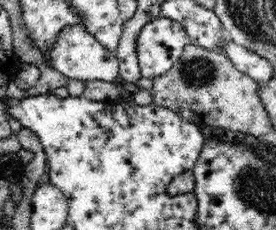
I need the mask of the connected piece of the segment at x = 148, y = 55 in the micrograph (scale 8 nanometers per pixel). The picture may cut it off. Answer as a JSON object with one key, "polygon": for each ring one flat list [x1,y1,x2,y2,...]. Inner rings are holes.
{"polygon":[[159,17,146,23,140,31,140,35,136,37,136,53,140,66,141,75,154,79,159,75,165,74,176,61,182,57,184,48,190,44,187,31,184,26,177,21,166,17]]}

